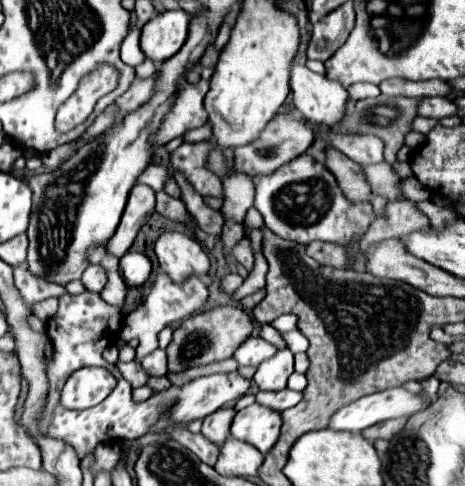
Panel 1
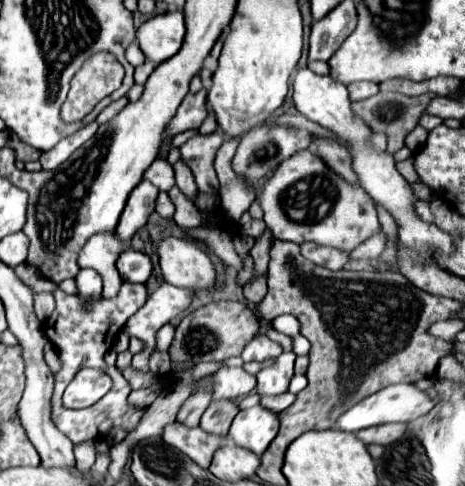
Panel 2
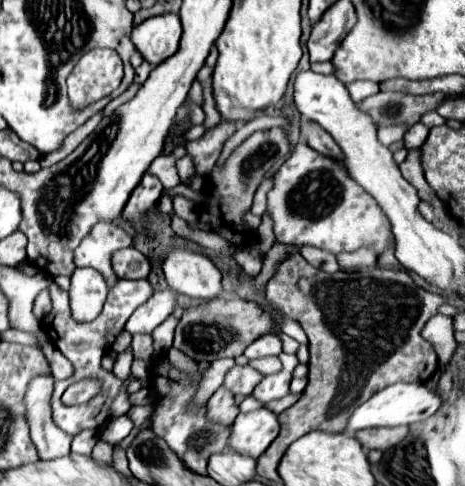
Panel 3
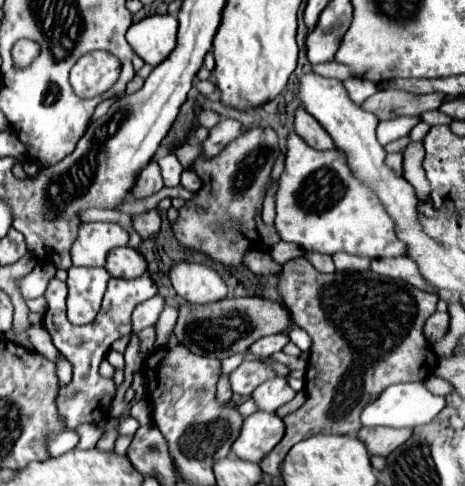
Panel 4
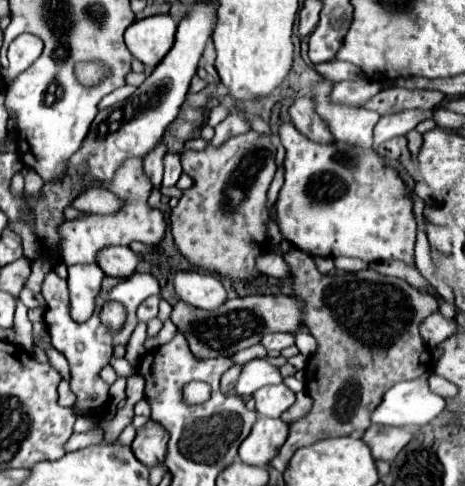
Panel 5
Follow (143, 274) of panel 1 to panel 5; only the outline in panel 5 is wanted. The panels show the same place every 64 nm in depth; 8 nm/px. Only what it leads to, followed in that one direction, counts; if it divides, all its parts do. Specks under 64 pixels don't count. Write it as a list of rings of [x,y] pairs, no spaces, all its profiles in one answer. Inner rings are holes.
[[[108,246],[98,254],[98,266],[104,270],[106,276],[126,278],[136,274],[140,264],[140,256],[134,254],[126,246]]]

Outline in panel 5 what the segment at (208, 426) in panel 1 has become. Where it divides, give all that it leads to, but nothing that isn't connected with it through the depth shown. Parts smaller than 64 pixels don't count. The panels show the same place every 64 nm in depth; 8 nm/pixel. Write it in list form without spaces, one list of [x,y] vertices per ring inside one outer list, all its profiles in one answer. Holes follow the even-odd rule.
[[[232,366],[228,372],[222,374],[222,380],[220,380],[220,390],[222,390],[222,394],[232,392],[234,382],[236,382],[236,378],[238,378],[238,374],[240,374],[240,368],[242,368],[242,366]]]

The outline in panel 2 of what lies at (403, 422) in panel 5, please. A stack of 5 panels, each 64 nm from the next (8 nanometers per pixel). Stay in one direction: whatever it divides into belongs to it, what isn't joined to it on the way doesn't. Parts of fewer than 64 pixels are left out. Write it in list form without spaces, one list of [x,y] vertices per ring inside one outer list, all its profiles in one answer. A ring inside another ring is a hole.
[[[394,384],[394,386],[382,388],[380,392],[354,404],[348,412],[344,412],[336,420],[336,428],[344,430],[344,432],[358,432],[368,426],[378,426],[378,424],[386,424],[386,422],[410,422],[418,416],[424,416],[432,408],[434,408],[434,400],[426,392],[414,388],[412,384]]]

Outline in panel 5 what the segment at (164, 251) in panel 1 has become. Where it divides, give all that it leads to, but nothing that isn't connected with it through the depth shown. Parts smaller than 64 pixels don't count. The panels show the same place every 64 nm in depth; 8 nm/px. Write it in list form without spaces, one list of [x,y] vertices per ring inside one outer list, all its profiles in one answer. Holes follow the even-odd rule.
[[[178,270],[174,274],[174,288],[180,300],[204,310],[214,310],[226,300],[220,278],[208,270]]]

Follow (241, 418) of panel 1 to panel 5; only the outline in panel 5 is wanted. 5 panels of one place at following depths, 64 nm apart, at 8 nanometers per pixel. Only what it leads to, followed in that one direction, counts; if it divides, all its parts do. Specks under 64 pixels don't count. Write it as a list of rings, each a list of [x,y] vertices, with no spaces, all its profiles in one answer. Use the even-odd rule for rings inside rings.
[[[258,416],[256,424],[252,426],[252,432],[240,444],[238,458],[250,466],[268,466],[272,456],[278,454],[286,436],[288,436],[286,422]]]

